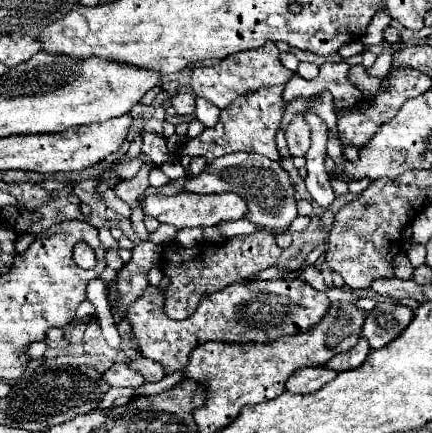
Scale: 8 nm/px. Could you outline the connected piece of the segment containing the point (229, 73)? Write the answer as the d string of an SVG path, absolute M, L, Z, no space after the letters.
M267 41L267 45L263 45L259 49L243 51L243 53L233 53L231 57L225 57L223 61L215 63L215 65L193 69L191 89L195 91L195 95L205 97L207 101L217 105L219 109L225 109L227 105L231 105L235 101L235 97L253 93L253 91L257 91L261 87L285 85L291 77L293 77L293 73L289 69L285 69L281 65L281 61L279 61L277 45L273 41Z

